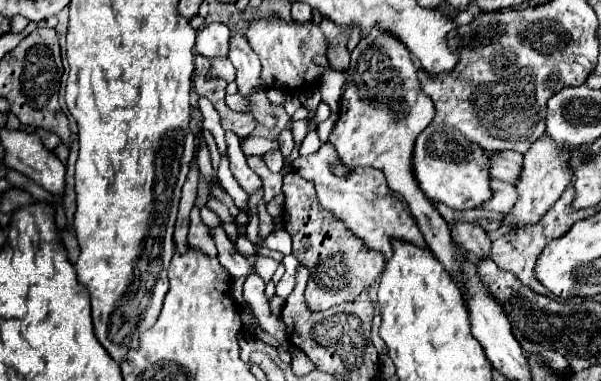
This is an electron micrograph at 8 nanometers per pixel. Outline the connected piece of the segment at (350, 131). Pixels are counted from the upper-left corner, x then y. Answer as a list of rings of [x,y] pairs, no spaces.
[[[378,29],[360,39],[356,49],[350,53],[350,69],[346,71],[346,87],[340,99],[340,119],[336,121],[328,143],[336,147],[338,157],[350,167],[374,167],[386,175],[388,187],[404,197],[434,257],[444,265],[460,291],[468,295],[462,279],[462,263],[470,253],[452,243],[450,225],[422,193],[414,177],[414,141],[432,123],[434,113],[432,99],[428,99],[420,89],[418,69],[410,51],[396,37]]]

